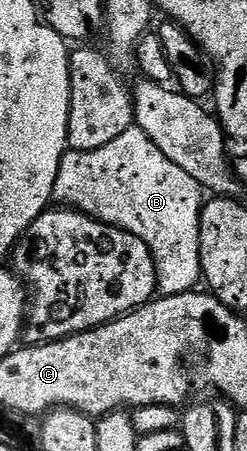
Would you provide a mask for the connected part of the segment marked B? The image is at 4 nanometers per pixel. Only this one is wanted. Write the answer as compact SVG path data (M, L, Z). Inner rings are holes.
M138 128L127 130L118 136L118 140L110 140L106 148L94 148L94 152L68 150L60 161L52 196L61 207L81 210L83 214L89 214L107 226L117 226L120 230L138 236L156 262L156 284L161 295L191 294L199 287L196 285L201 285L200 212L204 209L205 195L194 176L182 172L174 160L166 160L158 144L154 144L146 132Z

